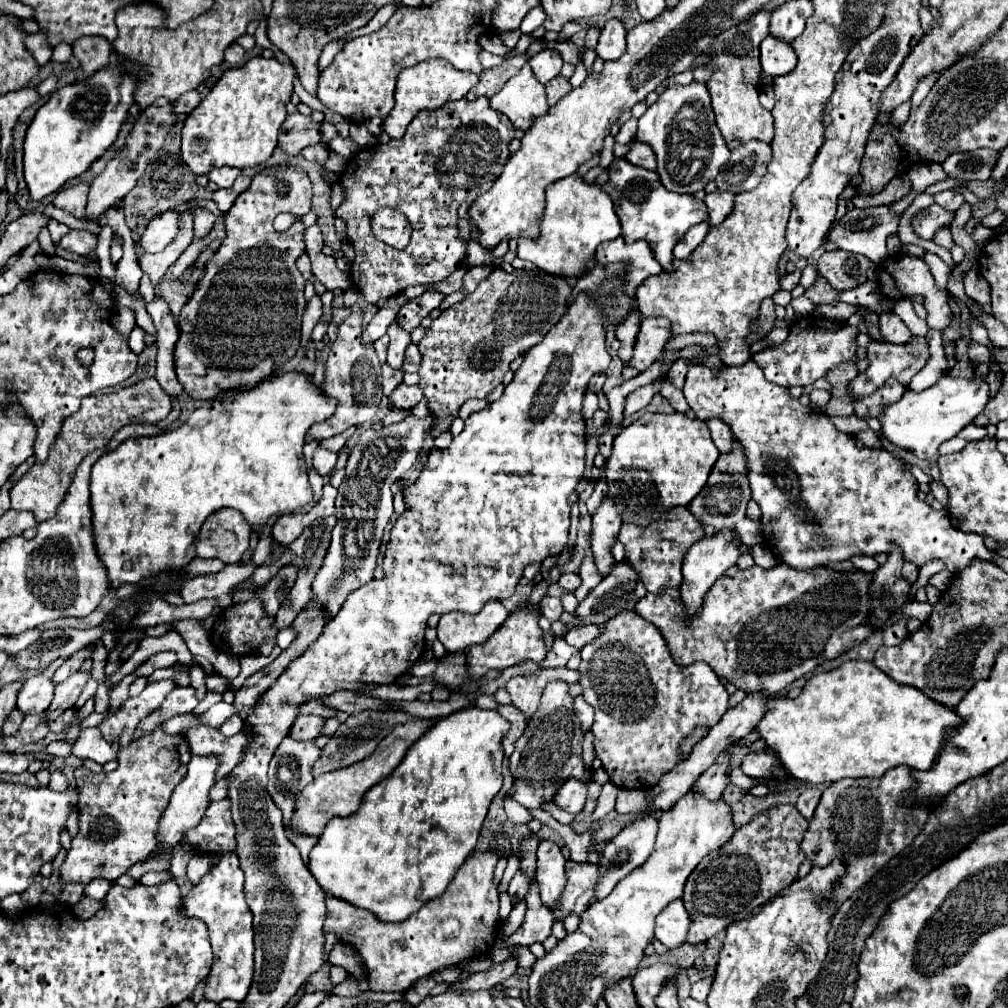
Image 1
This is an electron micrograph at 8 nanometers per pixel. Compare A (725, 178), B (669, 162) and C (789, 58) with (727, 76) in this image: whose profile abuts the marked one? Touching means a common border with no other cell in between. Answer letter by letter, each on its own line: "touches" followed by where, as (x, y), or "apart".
A: touches (757, 140)
B: touches (714, 114)
C: touches (759, 57)

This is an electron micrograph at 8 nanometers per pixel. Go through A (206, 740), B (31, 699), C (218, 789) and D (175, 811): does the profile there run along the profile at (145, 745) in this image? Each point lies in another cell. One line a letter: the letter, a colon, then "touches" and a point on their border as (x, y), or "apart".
A: touches (187, 744)
B: apart
C: apart
D: touches (168, 803)

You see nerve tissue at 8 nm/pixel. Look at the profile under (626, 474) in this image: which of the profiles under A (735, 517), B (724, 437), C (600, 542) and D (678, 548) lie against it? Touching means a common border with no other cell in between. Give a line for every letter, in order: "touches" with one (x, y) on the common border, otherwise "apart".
A: touches (706, 481)
B: touches (711, 437)
C: touches (615, 508)
D: touches (654, 521)

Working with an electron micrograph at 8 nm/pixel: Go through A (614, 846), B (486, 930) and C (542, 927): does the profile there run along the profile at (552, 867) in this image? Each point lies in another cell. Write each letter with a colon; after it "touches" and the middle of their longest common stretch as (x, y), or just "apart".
A: apart
B: apart
C: touches (541, 898)

